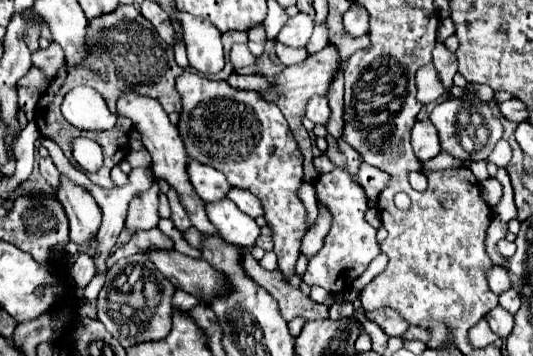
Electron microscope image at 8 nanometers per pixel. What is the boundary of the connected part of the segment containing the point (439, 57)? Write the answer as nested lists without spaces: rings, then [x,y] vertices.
[[[436,44],[436,48],[434,48],[434,68],[438,72],[438,78],[444,86],[444,90],[446,90],[446,96],[450,96],[450,90],[454,86],[452,78],[458,72],[458,60],[444,44]]]

